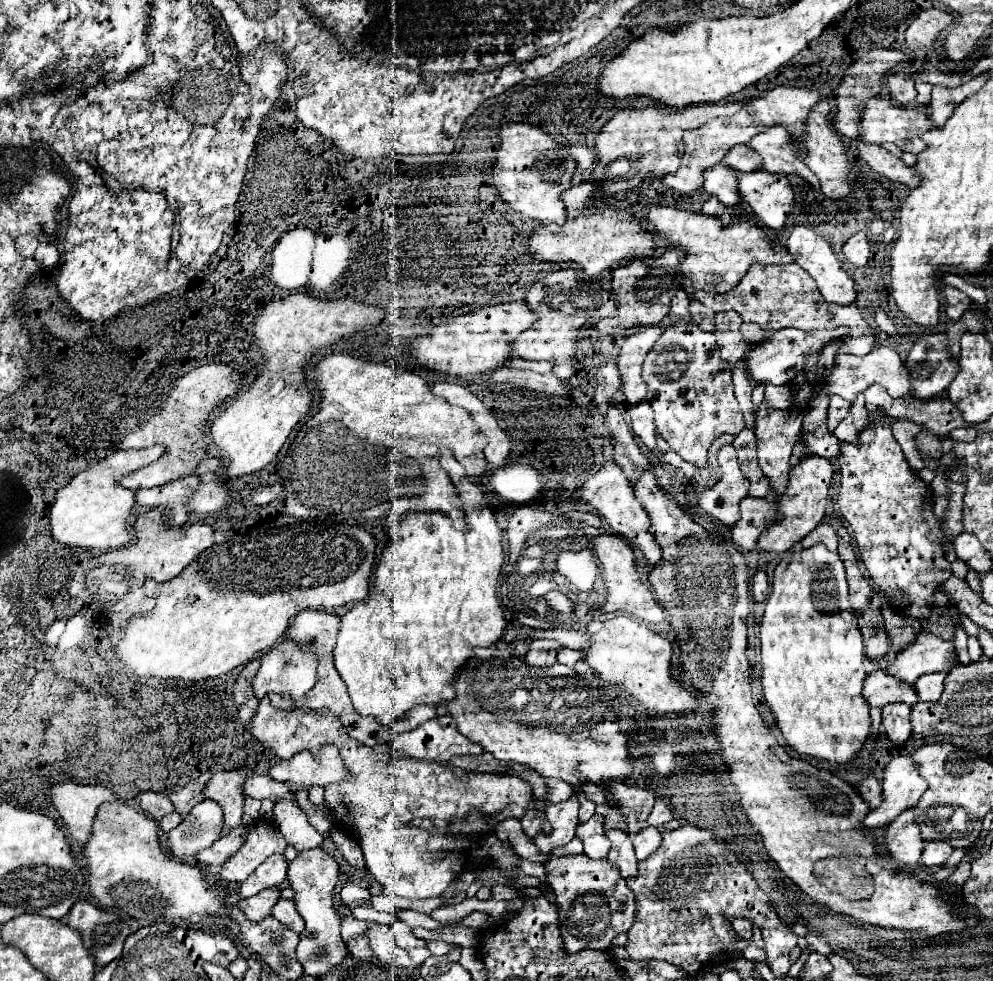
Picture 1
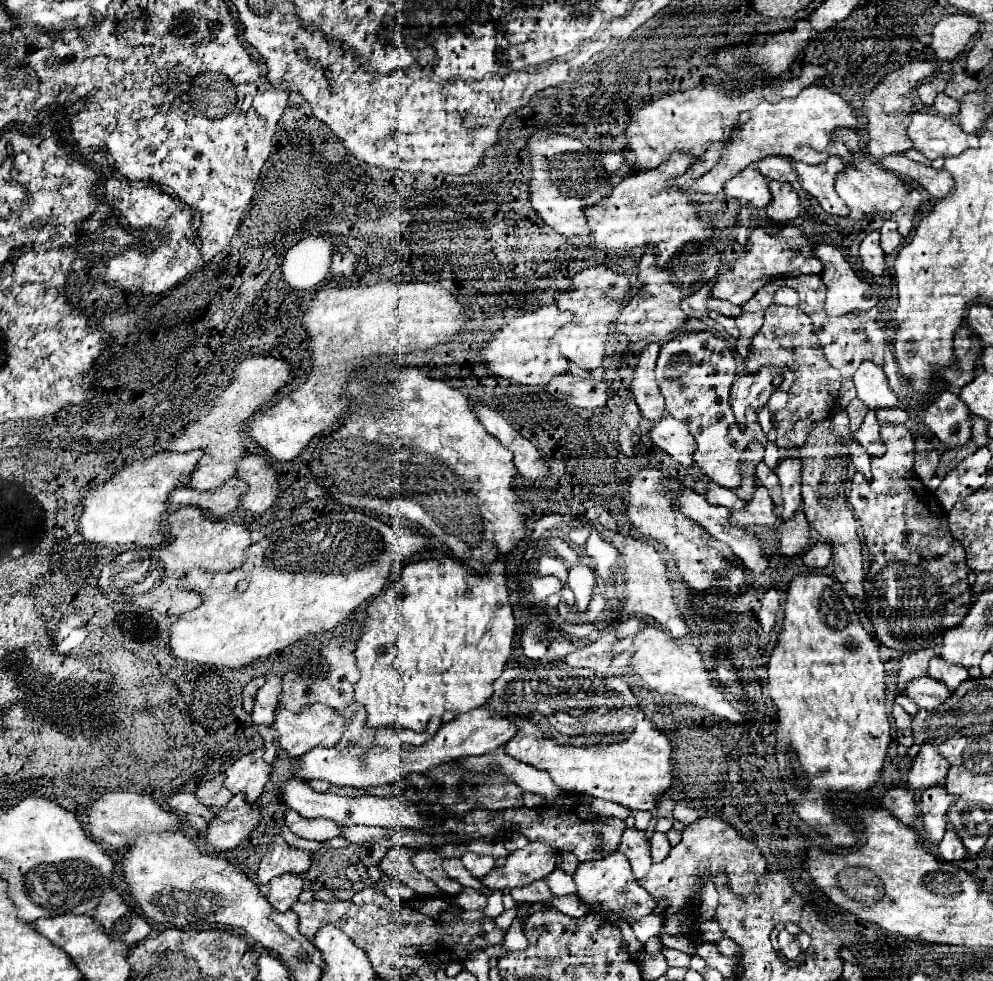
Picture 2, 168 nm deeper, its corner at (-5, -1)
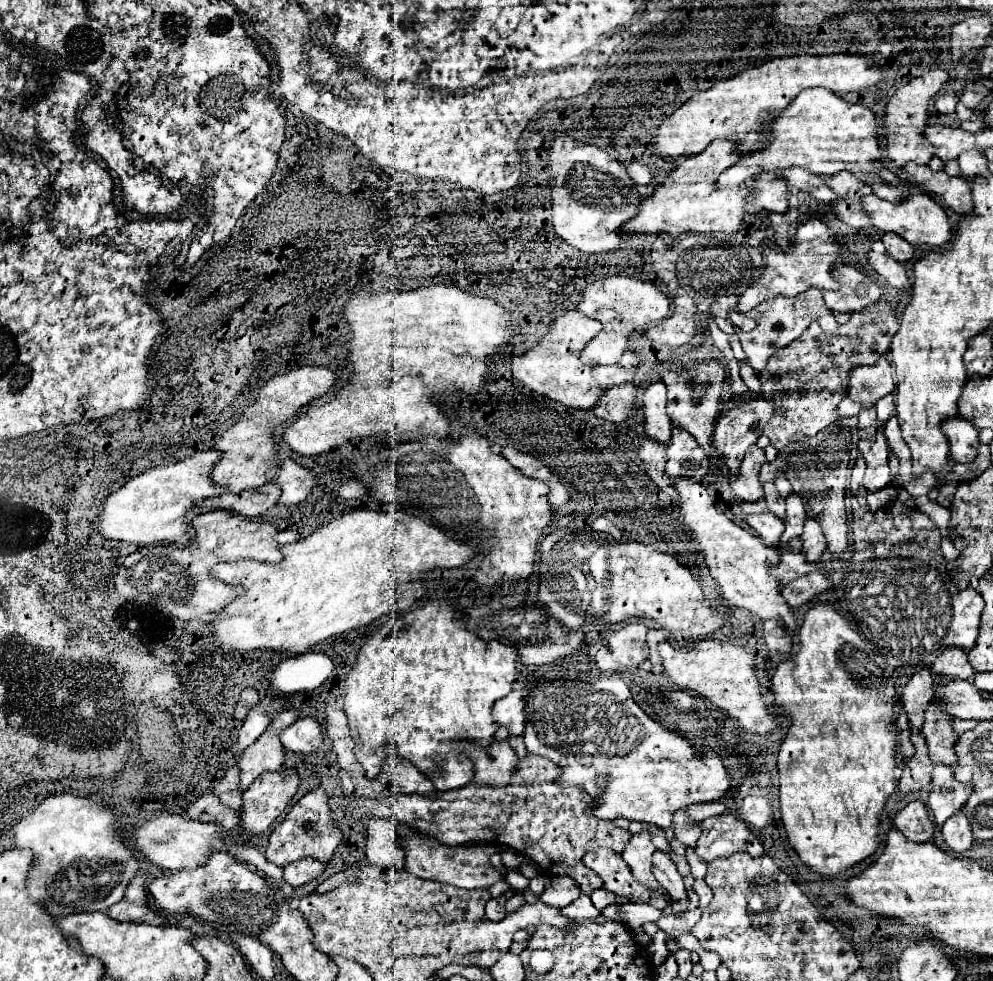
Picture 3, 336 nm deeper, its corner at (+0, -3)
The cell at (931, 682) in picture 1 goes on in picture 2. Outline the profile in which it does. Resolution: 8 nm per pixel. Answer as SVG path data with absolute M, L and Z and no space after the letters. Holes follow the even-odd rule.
M936 657L930 661L928 677L944 683L948 689L956 689L962 681L968 679L968 669L962 665L944 665L944 661L936 661Z

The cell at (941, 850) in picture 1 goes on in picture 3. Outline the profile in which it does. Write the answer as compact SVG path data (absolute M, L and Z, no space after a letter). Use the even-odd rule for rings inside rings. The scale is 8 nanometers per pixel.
M959 811L951 819L947 819L941 827L945 849L951 855L963 855L973 845L973 831L969 819Z

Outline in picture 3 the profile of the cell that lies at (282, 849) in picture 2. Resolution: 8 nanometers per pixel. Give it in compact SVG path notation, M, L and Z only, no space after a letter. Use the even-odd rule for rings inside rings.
M317 787L309 793L305 793L285 815L283 821L275 825L275 829L269 835L269 845L267 845L267 859L275 865L289 865L297 859L305 857L315 857L319 861L329 861L337 845L343 841L343 831L335 825L333 811L329 807L329 797L323 787Z

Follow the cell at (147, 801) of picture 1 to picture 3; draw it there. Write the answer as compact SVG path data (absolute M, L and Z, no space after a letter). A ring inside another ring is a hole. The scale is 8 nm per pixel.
M213 793L201 797L197 803L187 807L187 813L189 813L191 819L219 823L225 829L237 829L239 823L241 823L241 813L223 805Z

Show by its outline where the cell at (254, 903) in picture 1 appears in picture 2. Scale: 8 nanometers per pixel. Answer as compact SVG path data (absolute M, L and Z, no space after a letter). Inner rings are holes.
M280 875L268 883L266 899L276 911L288 911L292 903L298 901L300 891L302 891L302 877Z

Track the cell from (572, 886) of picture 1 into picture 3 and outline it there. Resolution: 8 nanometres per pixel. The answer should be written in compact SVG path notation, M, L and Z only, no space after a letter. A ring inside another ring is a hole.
M595 849L589 851L583 857L583 863L595 871L605 881L605 891L617 893L617 895L631 895L635 903L651 903L657 909L663 909L670 901L669 894L661 894L656 890L642 885L631 875L631 869L623 861L621 853L615 853L613 849ZM652 894L655 899L647 897ZM647 899L647 901L645 901Z

